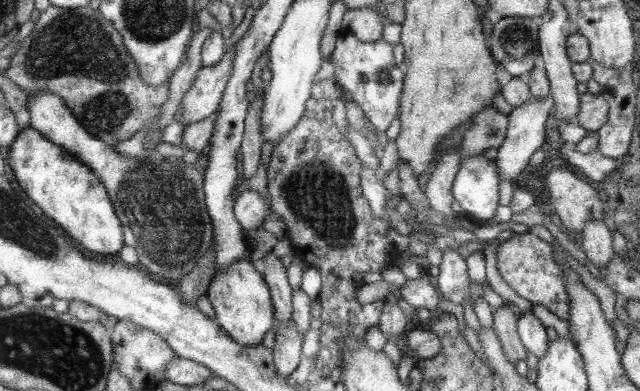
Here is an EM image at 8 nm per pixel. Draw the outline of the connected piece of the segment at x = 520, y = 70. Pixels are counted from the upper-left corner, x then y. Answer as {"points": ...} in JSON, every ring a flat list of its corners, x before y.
{"points":[[507,16,494,24,491,48,497,61,506,69,508,77,526,77,534,68,534,58,540,54,538,33,541,17]]}

